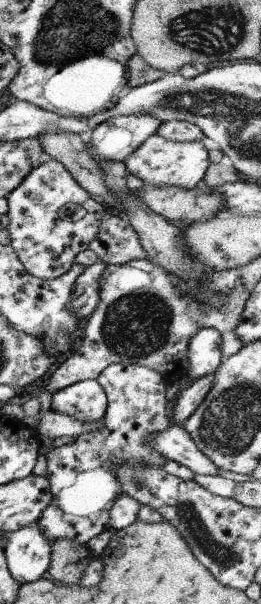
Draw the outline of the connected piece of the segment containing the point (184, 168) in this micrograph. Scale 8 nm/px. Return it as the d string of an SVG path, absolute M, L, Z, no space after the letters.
M149 136L131 155L123 161L127 172L133 174L143 184L152 186L175 186L191 189L203 178L210 165L207 150L200 141L167 141L159 136Z

